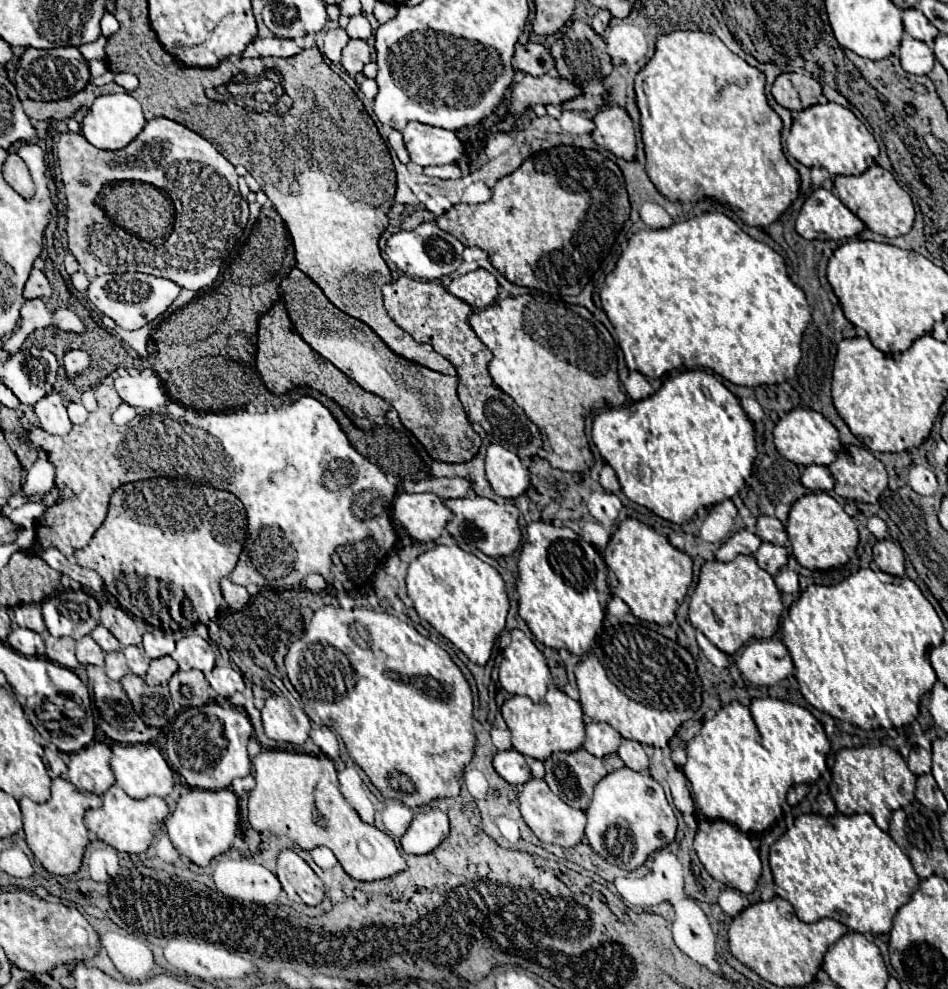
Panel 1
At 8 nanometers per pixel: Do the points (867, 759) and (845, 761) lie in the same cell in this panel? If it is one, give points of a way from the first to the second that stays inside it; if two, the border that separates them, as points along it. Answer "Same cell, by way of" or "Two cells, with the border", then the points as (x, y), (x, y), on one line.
Same cell, by way of (849, 754)

